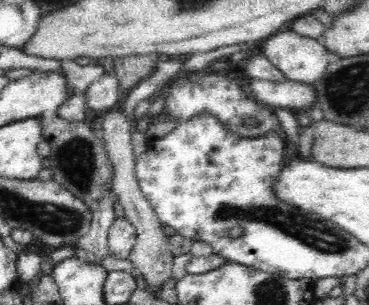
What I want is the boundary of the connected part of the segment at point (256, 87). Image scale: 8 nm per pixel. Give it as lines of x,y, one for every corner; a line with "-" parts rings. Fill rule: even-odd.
250,79
247,90
251,99
265,106
281,108
311,108
316,105
317,94
312,85
303,82
269,82

